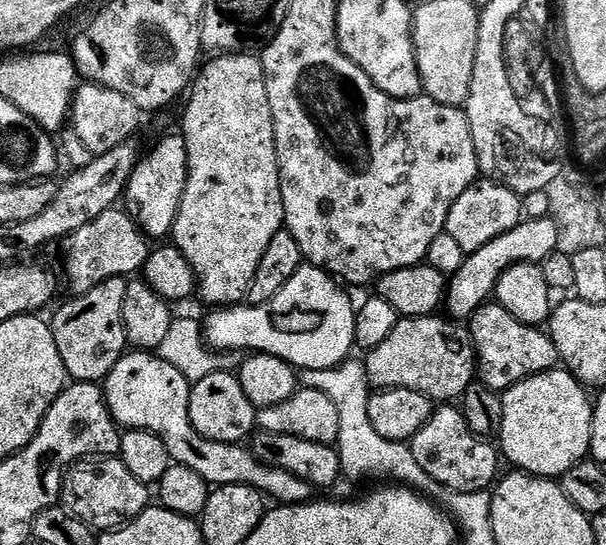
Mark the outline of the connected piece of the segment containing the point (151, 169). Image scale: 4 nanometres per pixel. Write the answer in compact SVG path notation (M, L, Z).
M180 135L164 138L147 157L145 154L139 160L138 166L132 171L130 182L126 185L124 208L147 238L166 239L173 234L187 179L188 147L186 140Z

